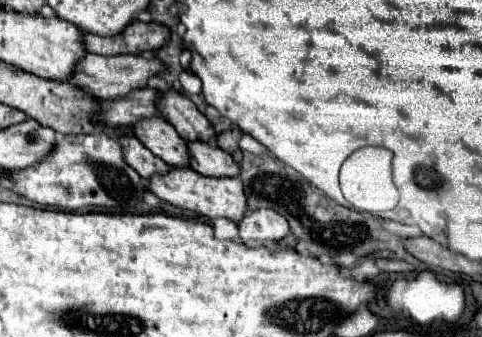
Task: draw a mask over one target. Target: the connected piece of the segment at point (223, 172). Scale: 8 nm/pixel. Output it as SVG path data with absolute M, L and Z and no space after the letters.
M188 143L190 149L190 167L198 171L200 175L208 177L238 177L240 165L232 159L230 153L220 151L218 147L212 147L208 143Z

